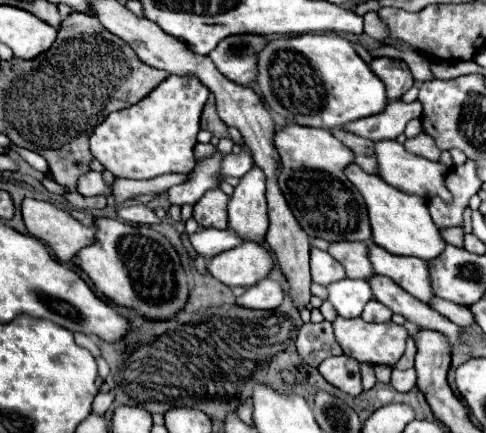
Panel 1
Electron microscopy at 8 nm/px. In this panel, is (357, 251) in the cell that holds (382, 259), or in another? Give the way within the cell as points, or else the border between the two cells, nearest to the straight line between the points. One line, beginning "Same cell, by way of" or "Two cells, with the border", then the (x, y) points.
Two cells, with the border (367, 243), (368, 258), (372, 263), (372, 268), (374, 269), (375, 273)

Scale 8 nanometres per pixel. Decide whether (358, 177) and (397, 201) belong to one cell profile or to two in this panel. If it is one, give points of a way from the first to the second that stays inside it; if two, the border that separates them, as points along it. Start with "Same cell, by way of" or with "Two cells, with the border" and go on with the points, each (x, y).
Same cell, by way of (378, 190)

